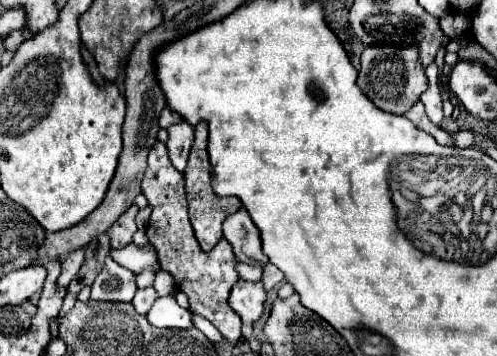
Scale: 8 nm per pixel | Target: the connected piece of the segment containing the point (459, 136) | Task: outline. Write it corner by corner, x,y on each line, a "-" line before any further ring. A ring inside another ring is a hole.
459,130
450,135
453,137
453,141
457,147
467,148
473,145
473,133
471,131

